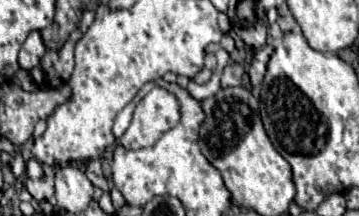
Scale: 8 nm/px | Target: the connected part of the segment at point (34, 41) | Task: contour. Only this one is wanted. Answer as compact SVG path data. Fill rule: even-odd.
M34 31L34 33L30 33L30 37L24 41L24 45L22 45L22 49L20 49L18 63L20 63L22 69L30 71L30 69L38 67L38 63L40 63L40 59L42 59L44 53L46 53L46 47L44 47L44 43L42 43L42 37L40 37L38 31Z

